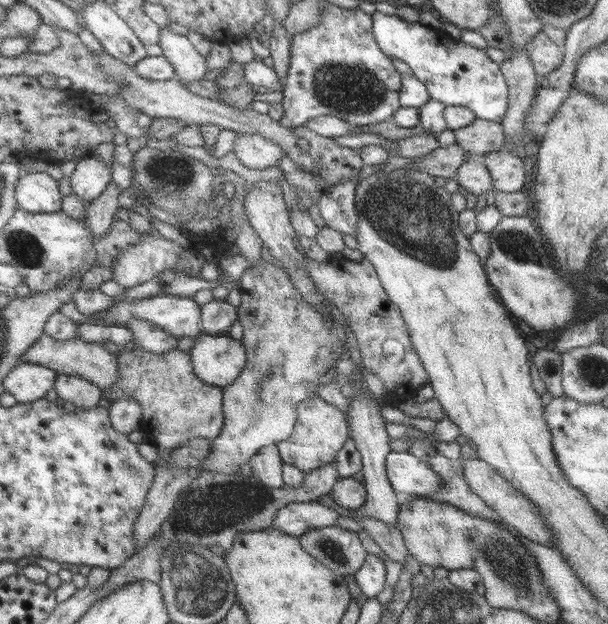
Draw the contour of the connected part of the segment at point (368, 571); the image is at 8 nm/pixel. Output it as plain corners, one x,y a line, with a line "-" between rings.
366,554
366,561
353,574
355,583
367,598
382,597
387,591
385,584
385,566
379,557

